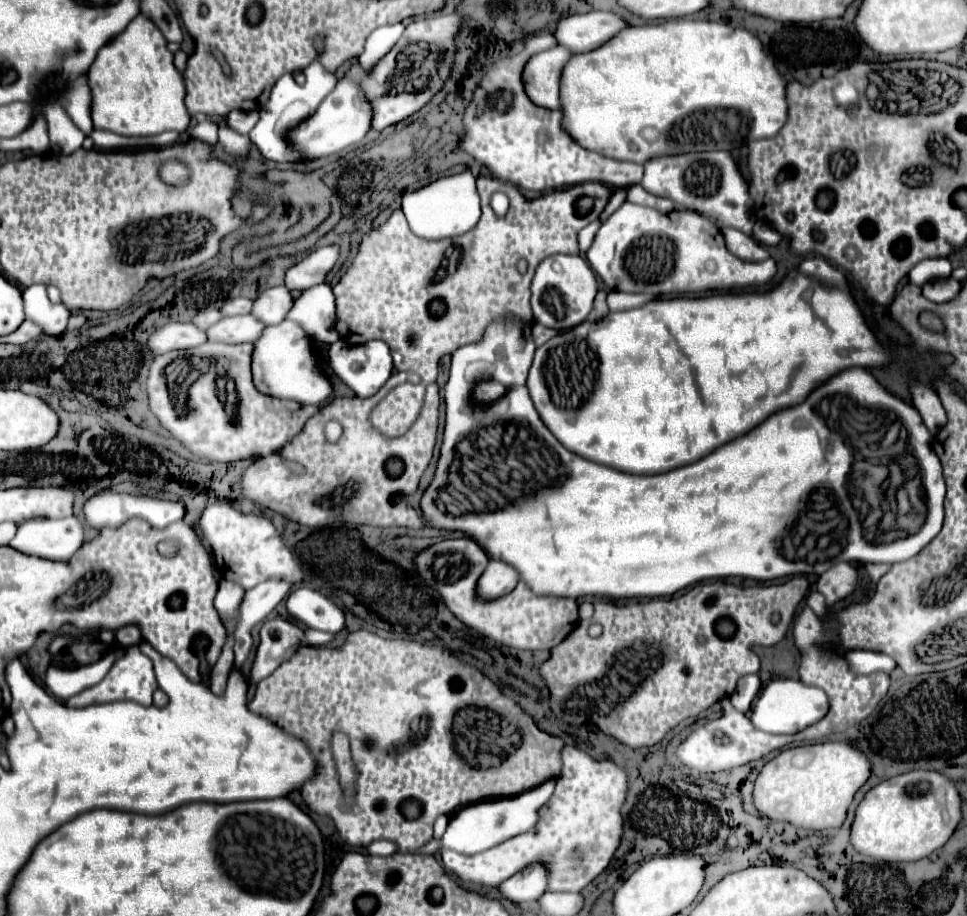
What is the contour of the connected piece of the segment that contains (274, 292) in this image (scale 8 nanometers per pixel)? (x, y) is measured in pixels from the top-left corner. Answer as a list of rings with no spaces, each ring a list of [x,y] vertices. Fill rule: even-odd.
[[[270,287],[256,297],[252,313],[266,325],[278,325],[286,319],[292,303],[294,299],[288,287]]]

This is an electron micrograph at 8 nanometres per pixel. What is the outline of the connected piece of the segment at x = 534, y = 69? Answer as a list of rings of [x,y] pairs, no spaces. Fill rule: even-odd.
[[[558,45],[534,55],[524,69],[524,87],[532,103],[546,109],[560,109],[562,67],[572,59],[572,51]]]

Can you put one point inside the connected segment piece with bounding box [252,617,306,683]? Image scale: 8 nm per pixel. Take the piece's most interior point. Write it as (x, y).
(279, 637)

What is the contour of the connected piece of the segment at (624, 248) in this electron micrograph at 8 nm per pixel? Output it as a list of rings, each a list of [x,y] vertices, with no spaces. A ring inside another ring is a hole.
[[[628,201],[618,211],[614,211],[606,223],[602,223],[592,247],[586,253],[586,259],[594,269],[594,273],[606,283],[608,289],[618,289],[626,293],[648,293],[648,295],[736,291],[750,285],[766,285],[776,275],[774,259],[750,263],[732,255],[724,245],[724,237],[720,229],[708,217],[702,217],[694,211],[670,211],[664,215],[652,207],[634,205]]]

